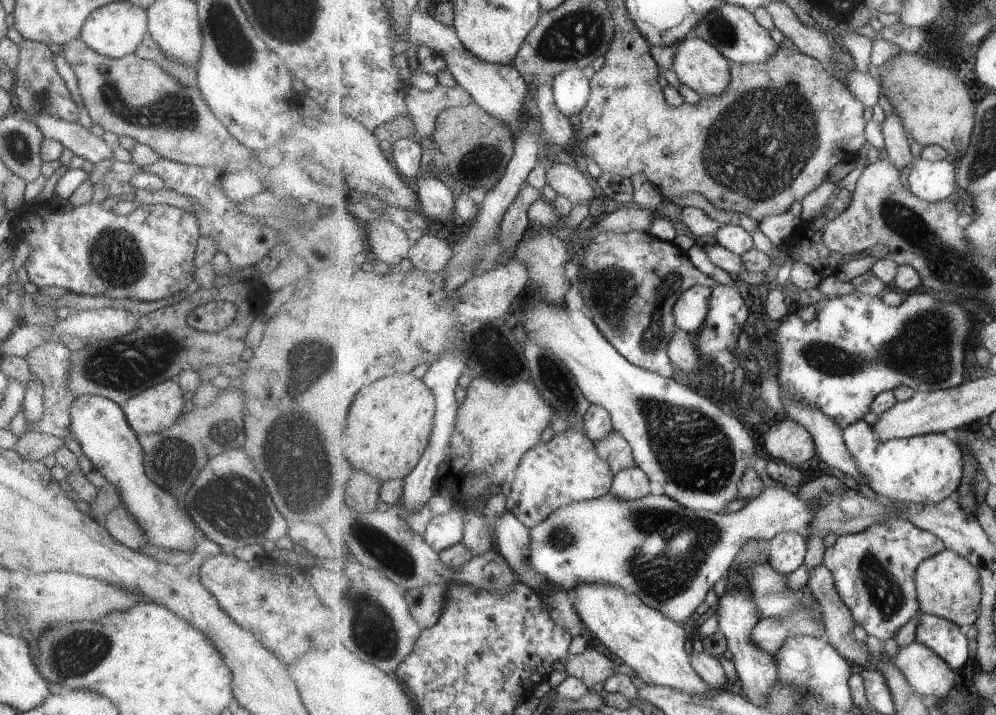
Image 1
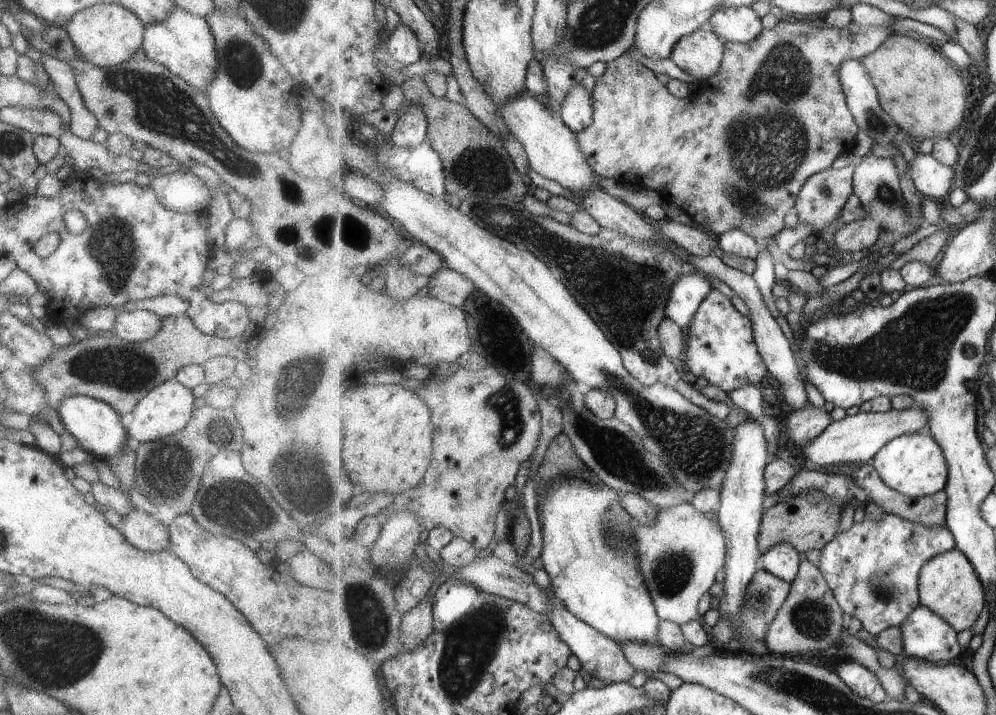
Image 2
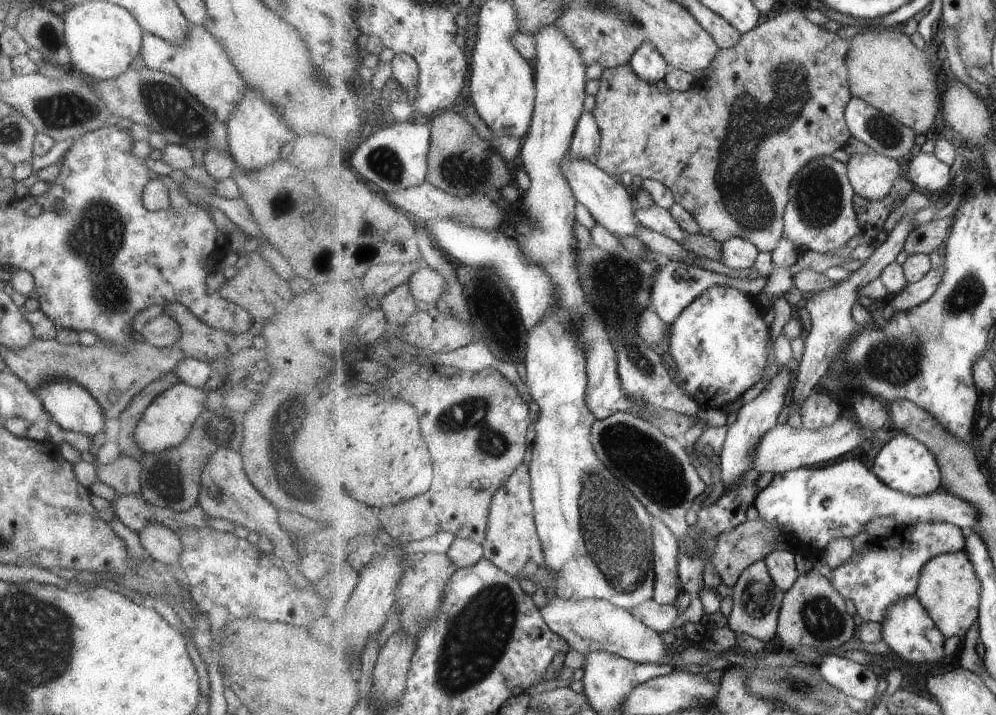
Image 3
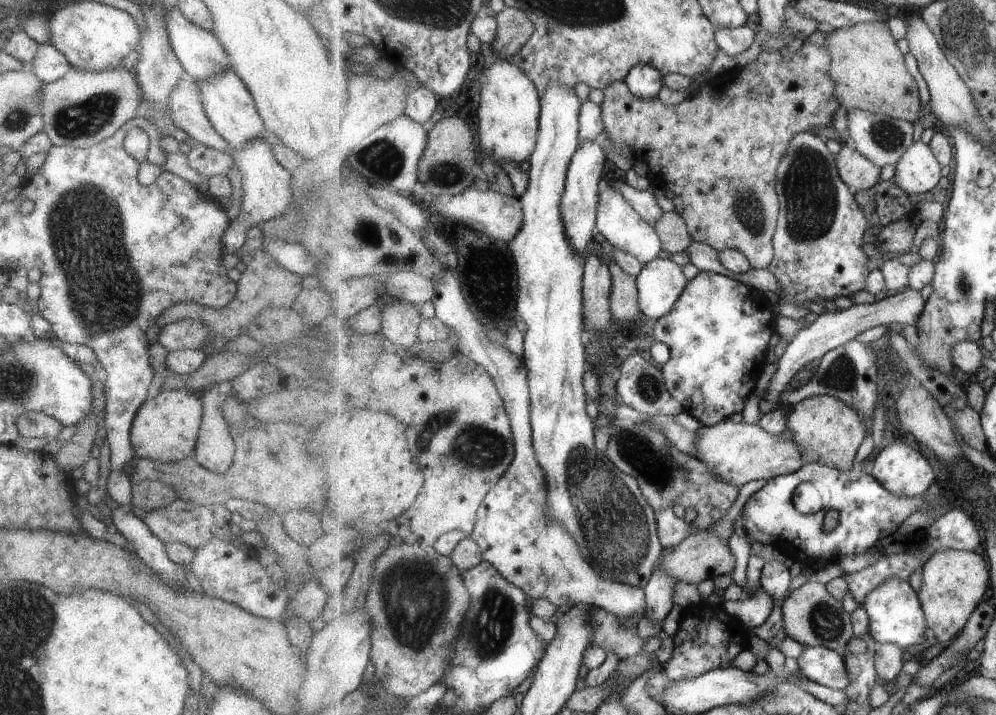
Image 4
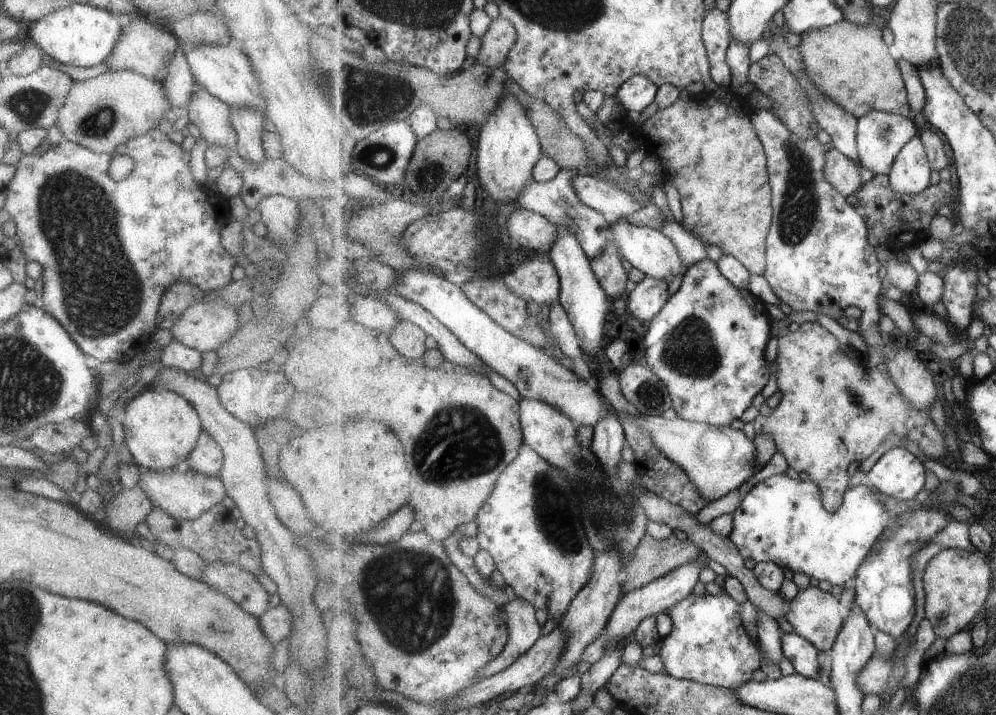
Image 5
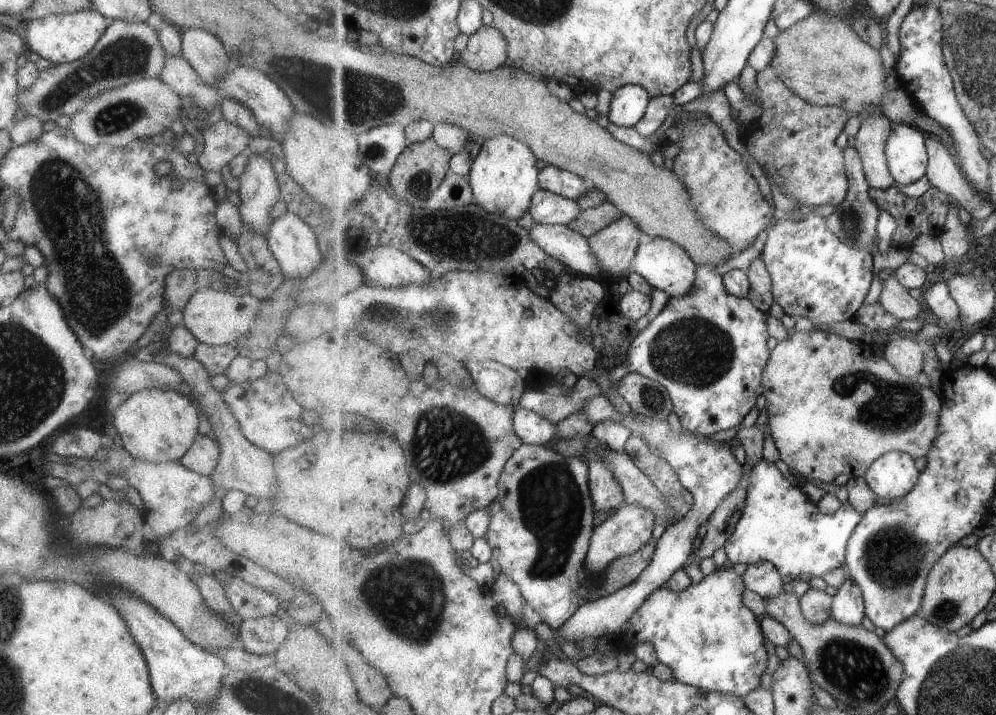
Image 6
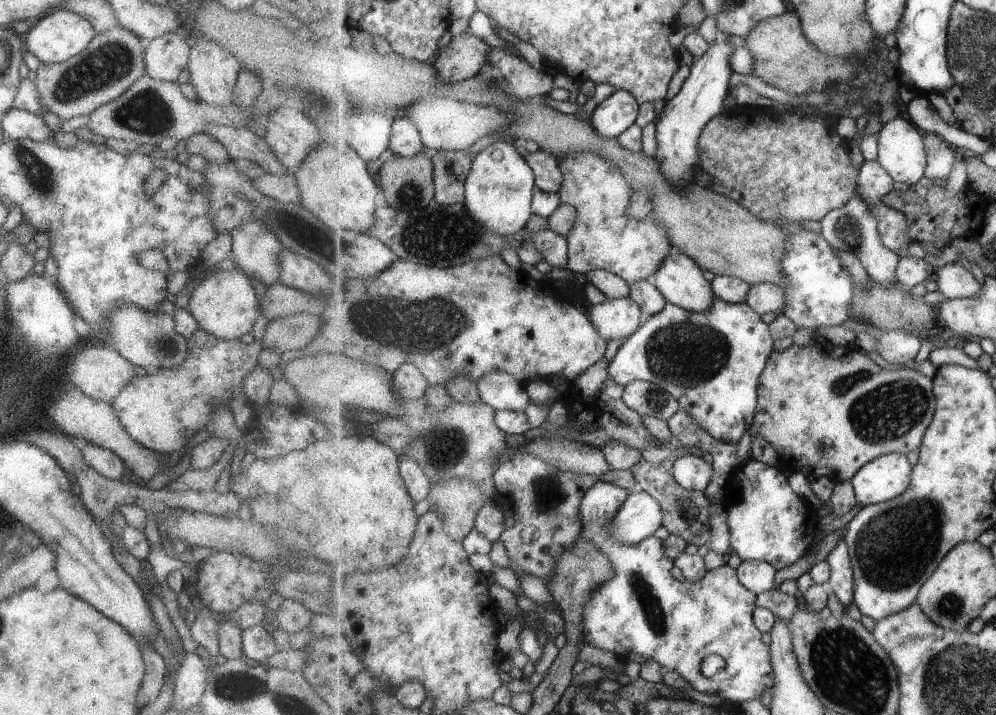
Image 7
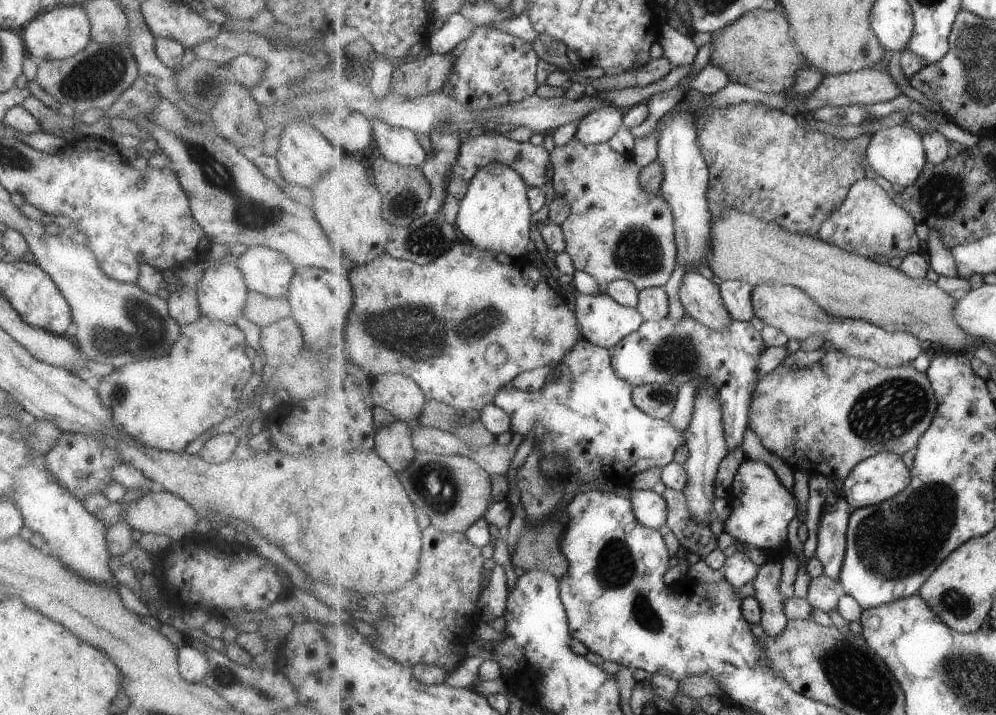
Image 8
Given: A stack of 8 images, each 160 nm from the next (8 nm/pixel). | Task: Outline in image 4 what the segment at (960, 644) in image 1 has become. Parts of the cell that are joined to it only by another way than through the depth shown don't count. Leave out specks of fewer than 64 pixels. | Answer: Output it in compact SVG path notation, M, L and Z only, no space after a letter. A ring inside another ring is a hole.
M891 578L889 582L883 582L883 586L875 588L867 596L867 600L862 606L869 614L871 635L878 643L895 644L906 652L907 648L923 643L931 632L918 592L911 588L908 580Z

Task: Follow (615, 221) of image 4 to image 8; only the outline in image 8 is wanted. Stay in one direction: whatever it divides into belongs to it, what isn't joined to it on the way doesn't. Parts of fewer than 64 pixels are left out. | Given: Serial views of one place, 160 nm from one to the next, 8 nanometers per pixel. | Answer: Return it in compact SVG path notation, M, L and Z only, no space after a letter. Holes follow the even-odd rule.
M693 270L682 276L678 289L688 316L713 330L725 330L731 326L733 318L723 302L718 280L709 280Z

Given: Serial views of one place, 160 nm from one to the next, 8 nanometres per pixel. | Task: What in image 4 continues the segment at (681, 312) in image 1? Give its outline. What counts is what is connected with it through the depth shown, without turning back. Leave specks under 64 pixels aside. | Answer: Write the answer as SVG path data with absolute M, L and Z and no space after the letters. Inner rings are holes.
M662 256L649 262L649 264L645 264L643 271L636 280L639 304L641 304L643 314L655 322L670 314L671 310L674 310L675 306L677 306L681 294L687 290L687 284L689 282L691 282L691 279L687 280L687 276L683 274L681 266L671 260L662 259Z

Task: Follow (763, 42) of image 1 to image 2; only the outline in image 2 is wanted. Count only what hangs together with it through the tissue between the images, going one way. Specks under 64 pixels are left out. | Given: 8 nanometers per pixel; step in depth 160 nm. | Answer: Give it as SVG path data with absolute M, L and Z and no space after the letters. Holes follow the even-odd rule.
M749 5L741 8L731 6L715 12L708 27L726 43L735 42L735 44L757 42L757 38L764 32L761 16Z

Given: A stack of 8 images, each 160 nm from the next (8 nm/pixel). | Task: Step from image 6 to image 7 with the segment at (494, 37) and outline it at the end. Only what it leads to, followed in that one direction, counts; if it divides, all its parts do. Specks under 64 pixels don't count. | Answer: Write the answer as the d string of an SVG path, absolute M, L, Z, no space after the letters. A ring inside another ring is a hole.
M456 35L433 63L436 76L447 85L477 77L491 49L477 36Z

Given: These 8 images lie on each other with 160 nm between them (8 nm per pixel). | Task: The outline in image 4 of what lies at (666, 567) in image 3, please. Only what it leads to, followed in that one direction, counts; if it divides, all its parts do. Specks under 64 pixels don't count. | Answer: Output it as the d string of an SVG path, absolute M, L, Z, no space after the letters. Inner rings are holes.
M655 570L653 577L644 588L649 604L646 618L652 619L657 626L662 626L669 612L673 610L677 584L679 584L679 578L675 578L667 570Z

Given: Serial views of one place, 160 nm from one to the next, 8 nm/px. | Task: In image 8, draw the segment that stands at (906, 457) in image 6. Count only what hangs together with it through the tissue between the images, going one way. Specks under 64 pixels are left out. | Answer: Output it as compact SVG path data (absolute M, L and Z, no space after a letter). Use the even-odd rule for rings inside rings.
M881 452L863 460L851 472L850 477L845 481L845 499L849 504L849 510L853 513L855 510L876 506L894 498L897 494L903 493L911 482L911 470L903 462L903 458L891 452Z

